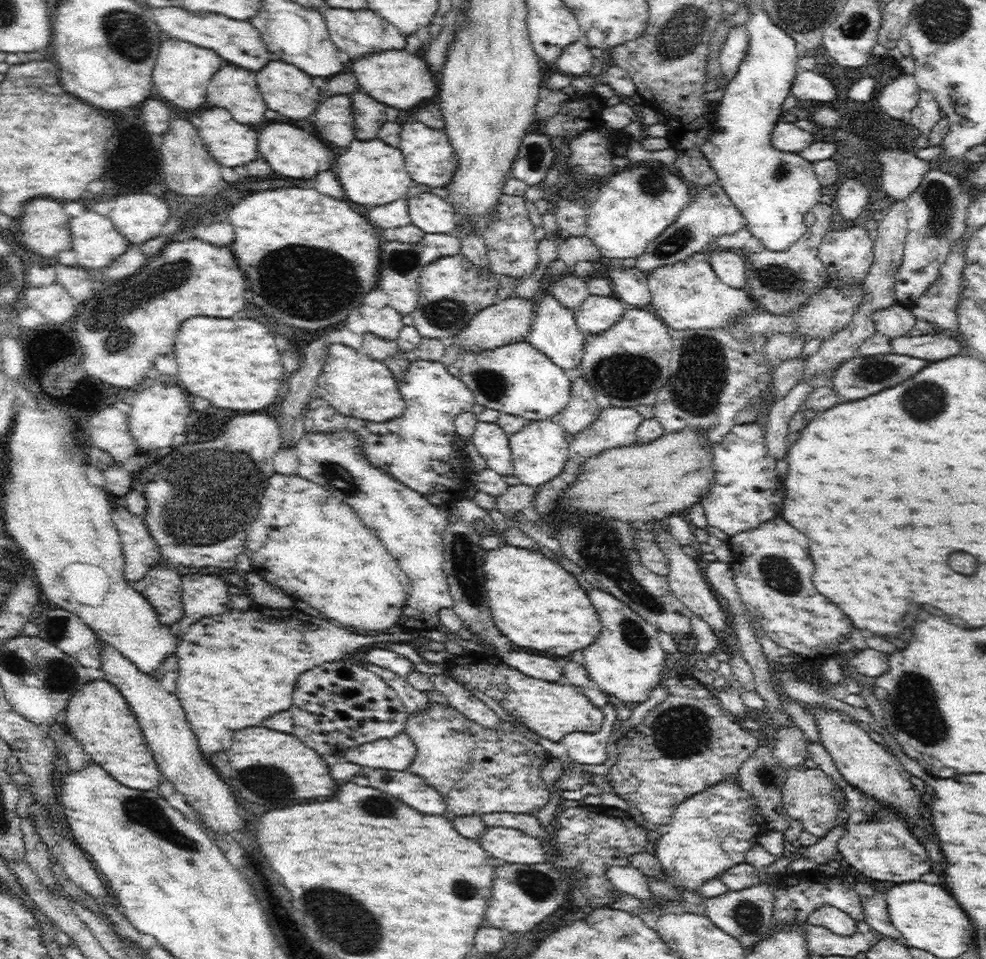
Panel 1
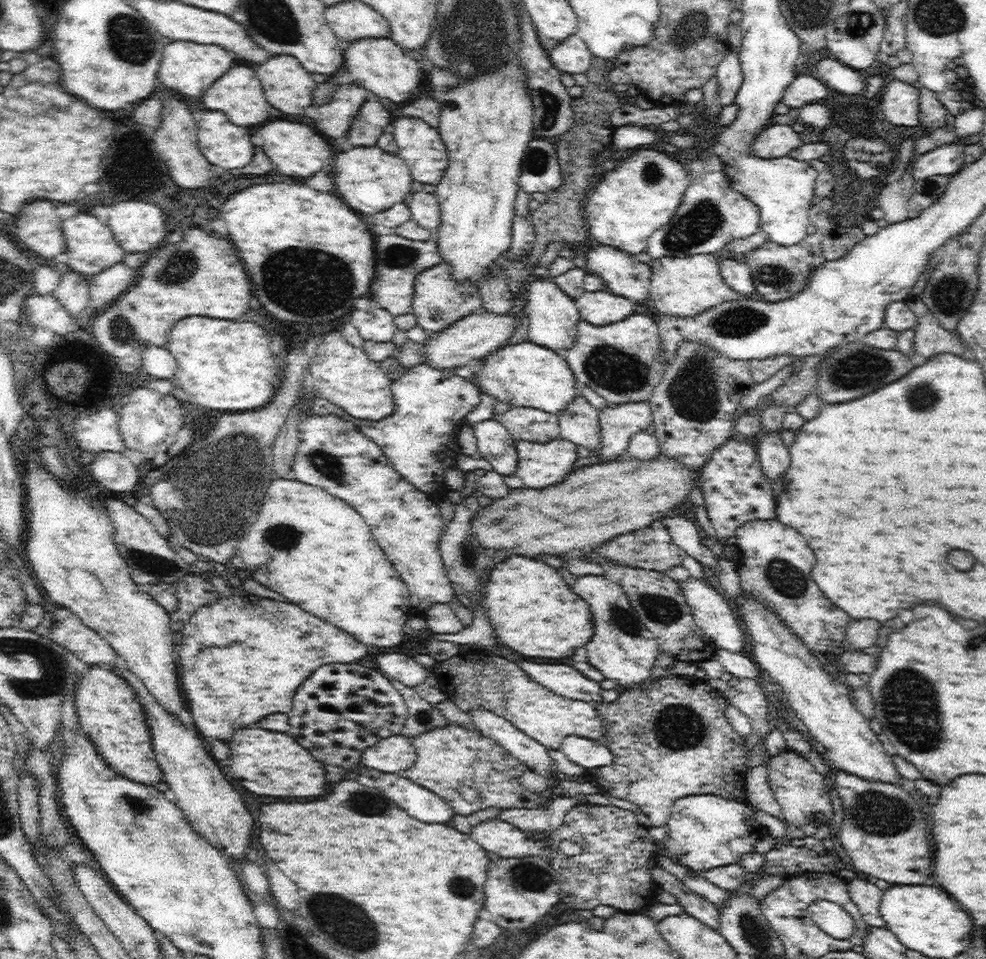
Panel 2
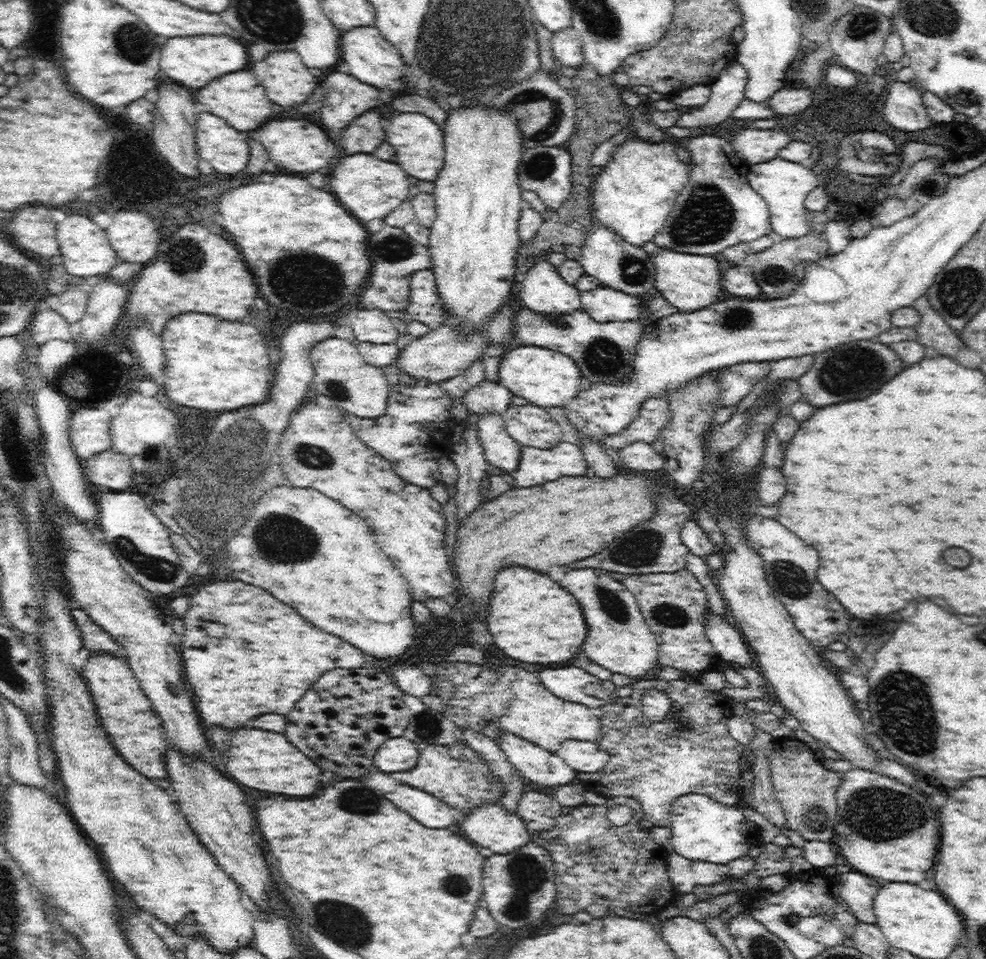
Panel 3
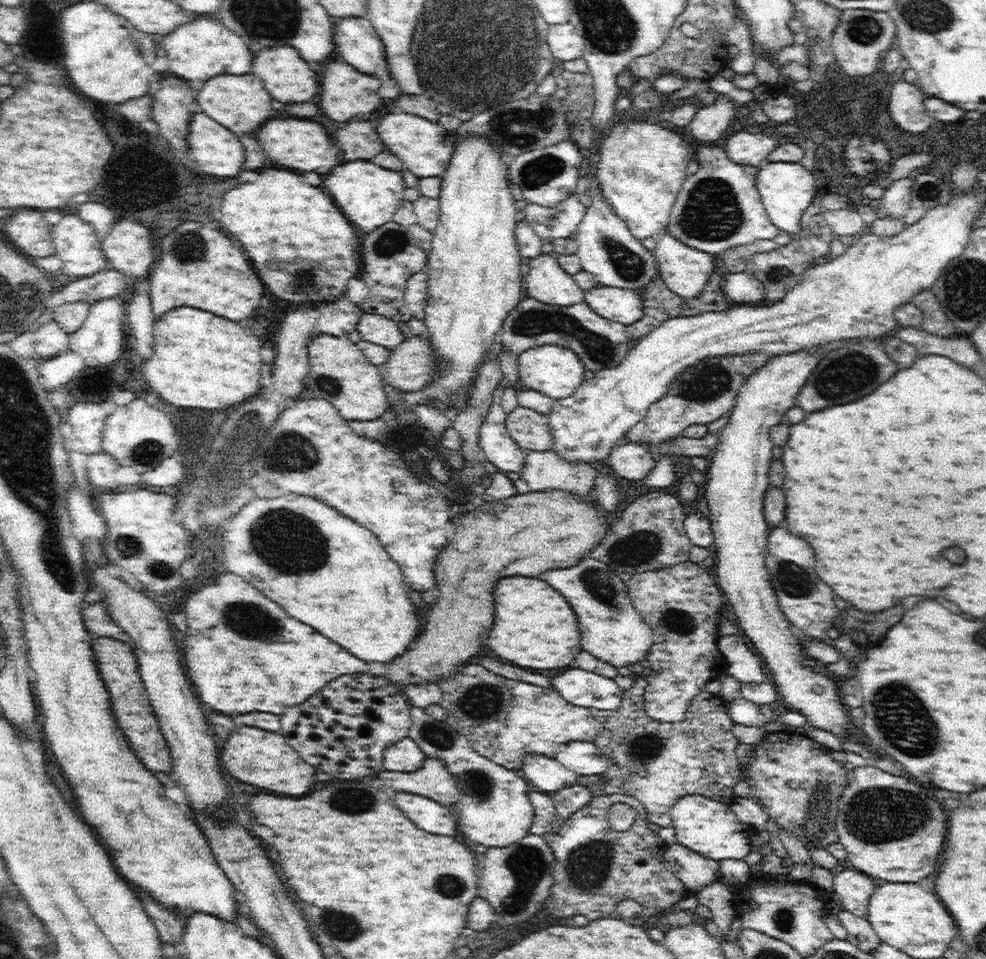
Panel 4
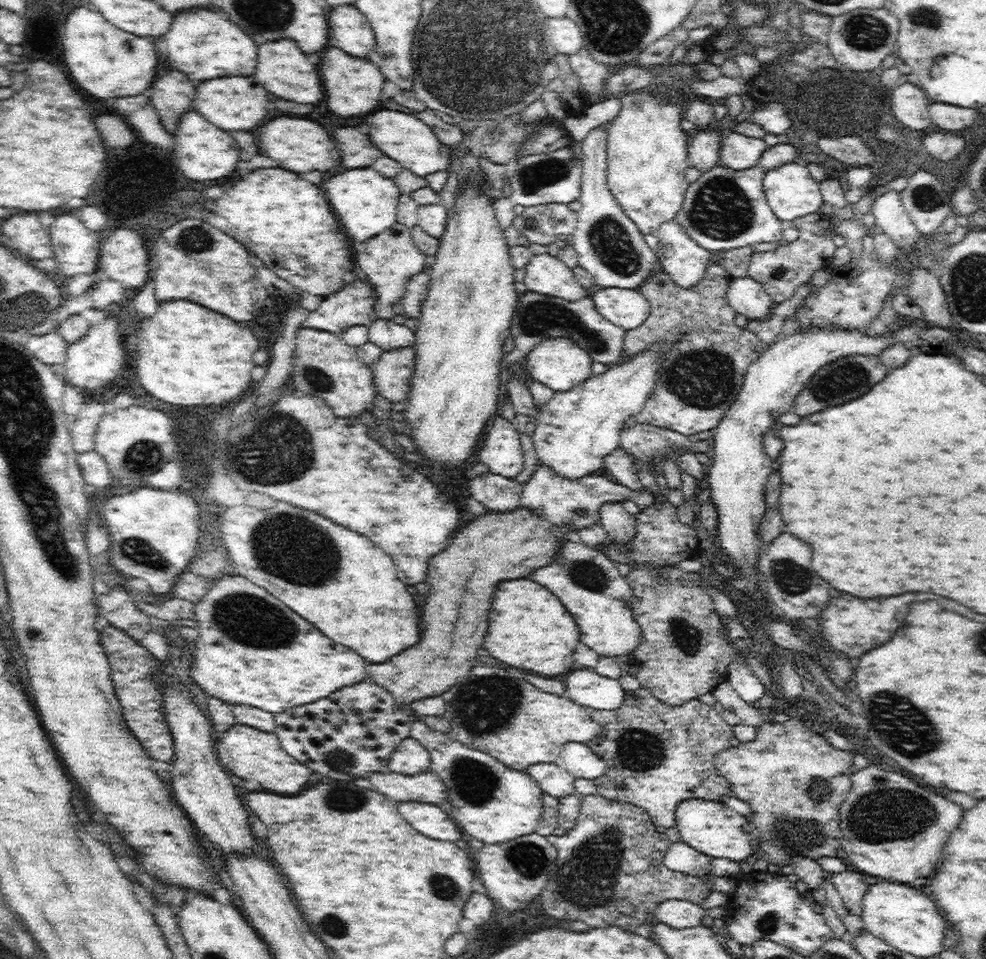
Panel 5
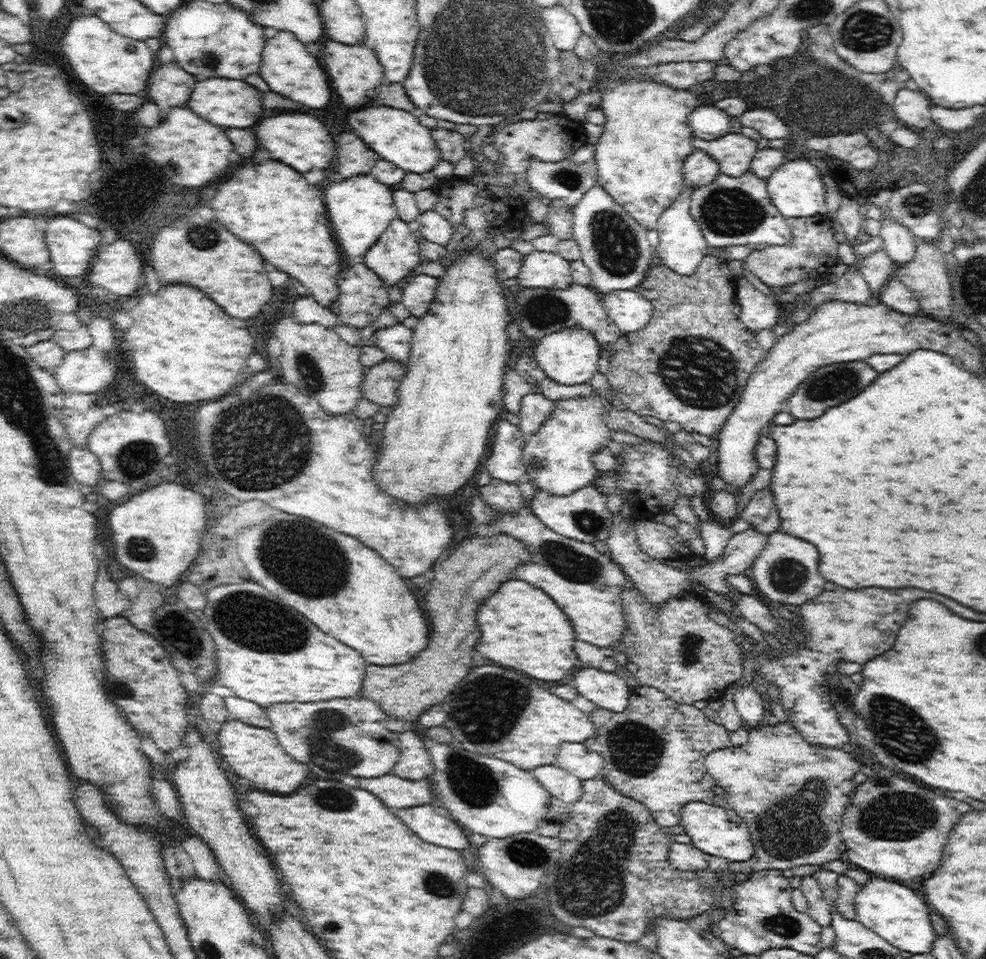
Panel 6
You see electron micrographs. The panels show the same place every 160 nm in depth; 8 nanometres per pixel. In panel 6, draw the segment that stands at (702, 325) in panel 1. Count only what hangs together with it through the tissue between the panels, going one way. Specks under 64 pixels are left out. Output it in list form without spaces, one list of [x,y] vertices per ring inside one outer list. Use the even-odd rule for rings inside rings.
[[[689,185],[684,188],[680,196],[660,215],[656,228],[659,232],[659,244],[655,254],[660,256],[662,265],[666,265],[681,276],[692,276],[696,272],[701,260],[708,254],[709,247],[700,225],[690,214],[690,198],[693,190],[693,186]]]

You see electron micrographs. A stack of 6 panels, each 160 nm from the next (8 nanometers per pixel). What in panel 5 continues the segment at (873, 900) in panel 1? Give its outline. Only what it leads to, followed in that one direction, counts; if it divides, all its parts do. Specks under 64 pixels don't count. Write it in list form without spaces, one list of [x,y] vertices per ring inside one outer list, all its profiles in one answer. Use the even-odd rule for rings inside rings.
[[[846,870],[840,873],[832,873],[831,879],[849,912],[856,916],[861,916],[862,901],[864,895],[868,892],[868,886],[870,886],[866,882],[864,874],[859,871]]]

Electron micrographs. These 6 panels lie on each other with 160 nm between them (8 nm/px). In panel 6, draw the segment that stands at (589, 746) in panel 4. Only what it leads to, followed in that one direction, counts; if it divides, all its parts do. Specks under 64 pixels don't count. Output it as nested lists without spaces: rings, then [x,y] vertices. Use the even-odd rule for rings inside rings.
[[[565,742],[559,746],[559,753],[553,764],[583,781],[600,775],[603,758],[584,743]]]

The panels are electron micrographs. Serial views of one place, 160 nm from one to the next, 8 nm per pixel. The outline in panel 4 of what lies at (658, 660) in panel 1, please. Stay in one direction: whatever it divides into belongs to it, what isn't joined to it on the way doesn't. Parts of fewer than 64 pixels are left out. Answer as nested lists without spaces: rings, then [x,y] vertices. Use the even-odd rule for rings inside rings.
[[[586,554],[576,566],[550,570],[546,576],[546,582],[572,602],[570,606],[580,620],[584,650],[616,668],[644,660],[653,643],[652,627],[634,609],[627,586],[616,571]]]

